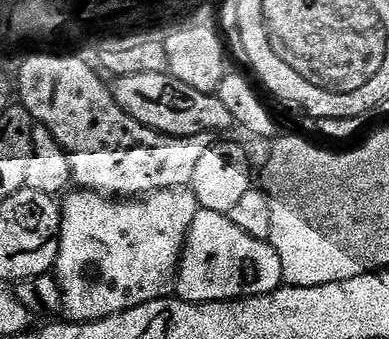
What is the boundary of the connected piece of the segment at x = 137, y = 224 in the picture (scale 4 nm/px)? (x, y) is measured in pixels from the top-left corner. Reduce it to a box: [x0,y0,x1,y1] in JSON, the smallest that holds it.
[54,188,198,322]

